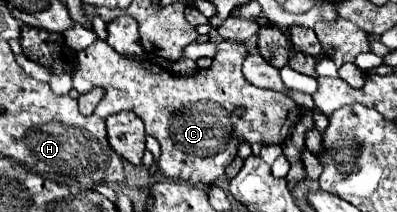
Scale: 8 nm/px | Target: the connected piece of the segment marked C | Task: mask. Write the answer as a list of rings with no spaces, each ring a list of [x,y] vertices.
[[[94,41],[90,47],[78,53],[78,67],[74,73],[74,89],[78,93],[88,93],[96,87],[104,91],[102,101],[96,105],[94,113],[106,119],[112,113],[132,111],[136,113],[146,129],[146,135],[152,135],[160,147],[162,157],[158,159],[158,169],[170,179],[182,179],[188,183],[214,185],[218,177],[224,175],[224,169],[234,161],[240,143],[260,143],[260,145],[282,145],[288,131],[294,127],[300,107],[296,101],[282,91],[260,89],[248,83],[242,75],[242,61],[248,55],[246,47],[234,41],[222,41],[216,45],[216,55],[212,57],[212,67],[198,69],[192,75],[176,75],[152,61],[130,59],[116,53],[106,41]]]

